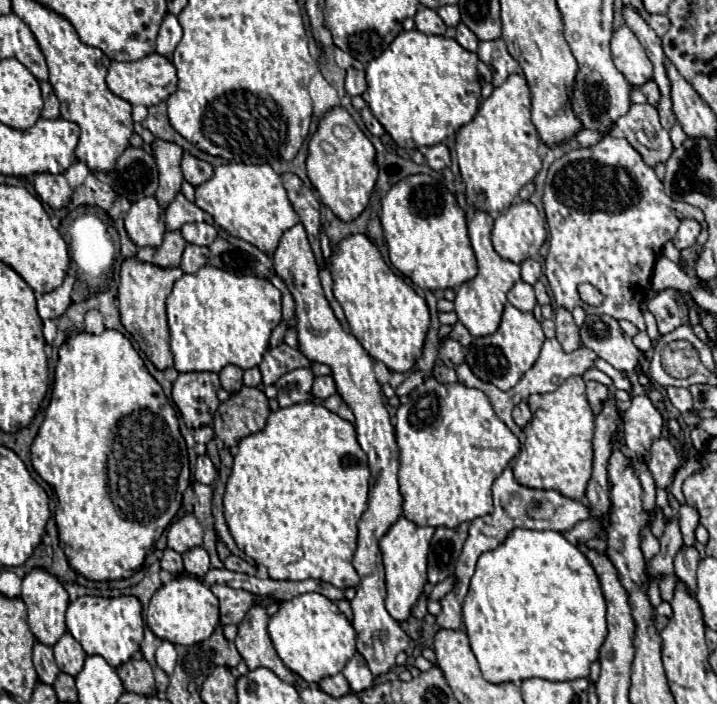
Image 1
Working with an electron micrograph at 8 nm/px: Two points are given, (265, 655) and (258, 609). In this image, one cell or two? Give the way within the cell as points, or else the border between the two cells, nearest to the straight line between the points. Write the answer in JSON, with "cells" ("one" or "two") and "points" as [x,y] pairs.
{"cells":"one","points":[[261,633]]}

